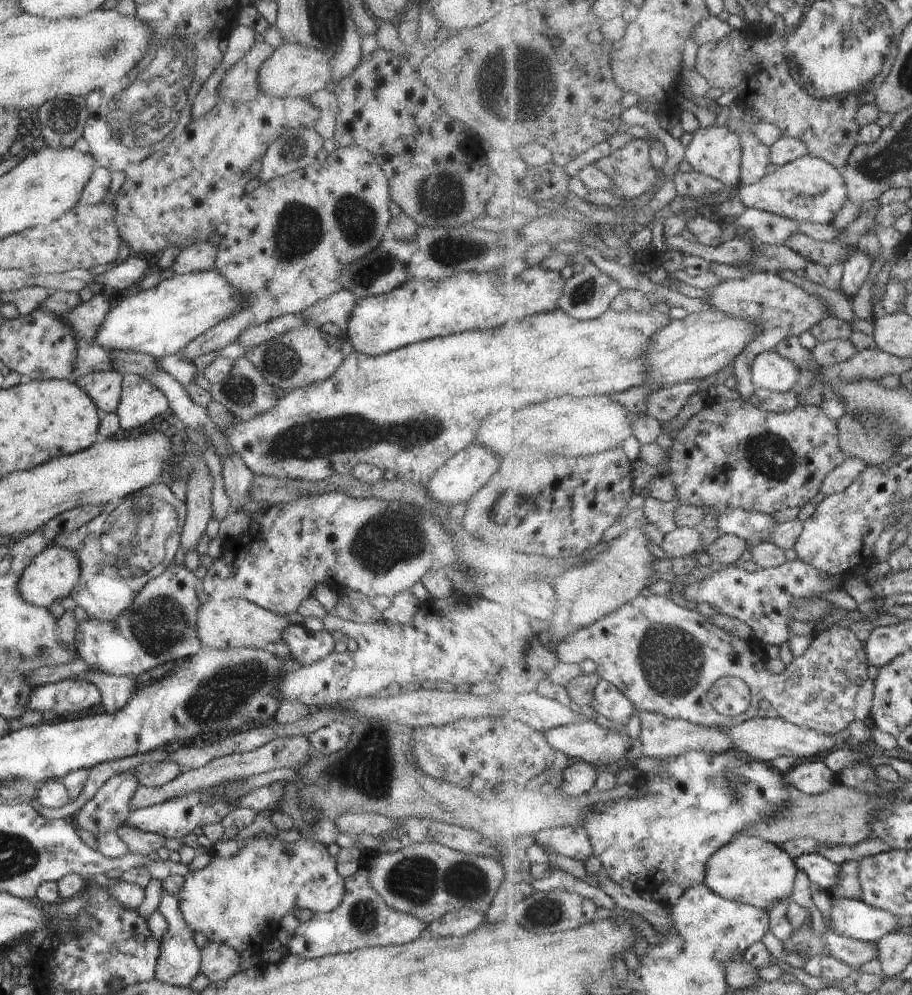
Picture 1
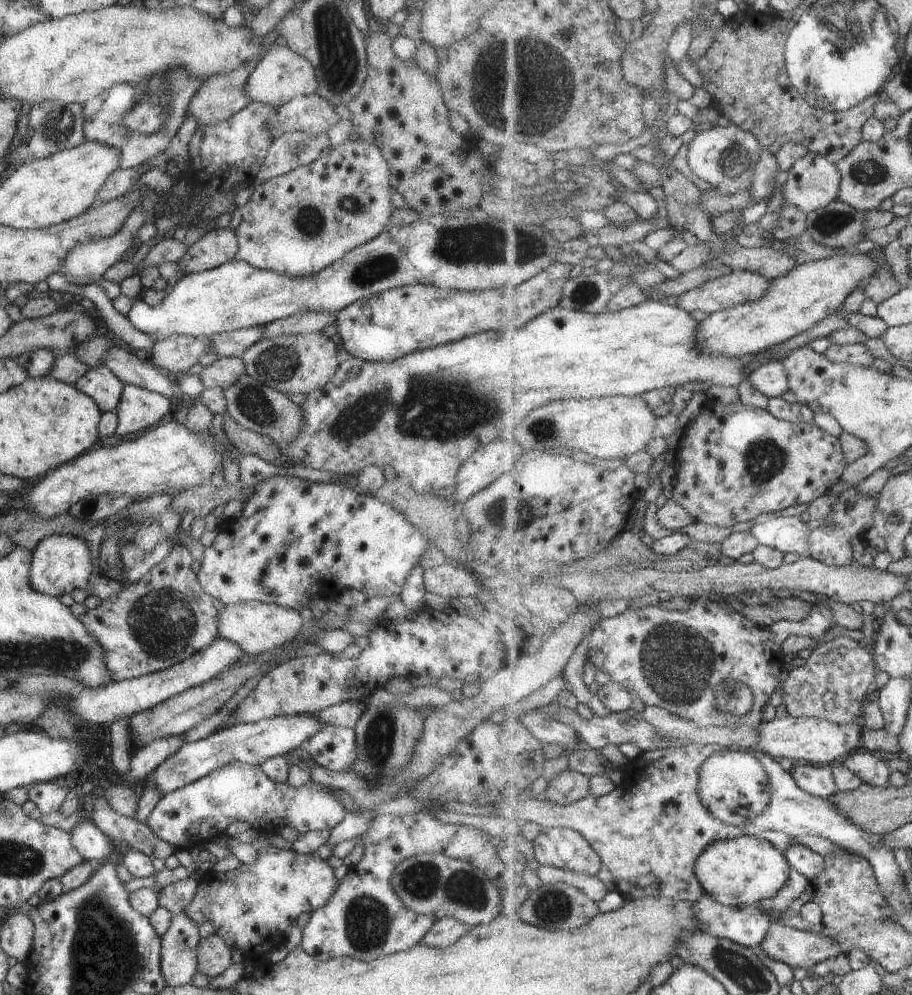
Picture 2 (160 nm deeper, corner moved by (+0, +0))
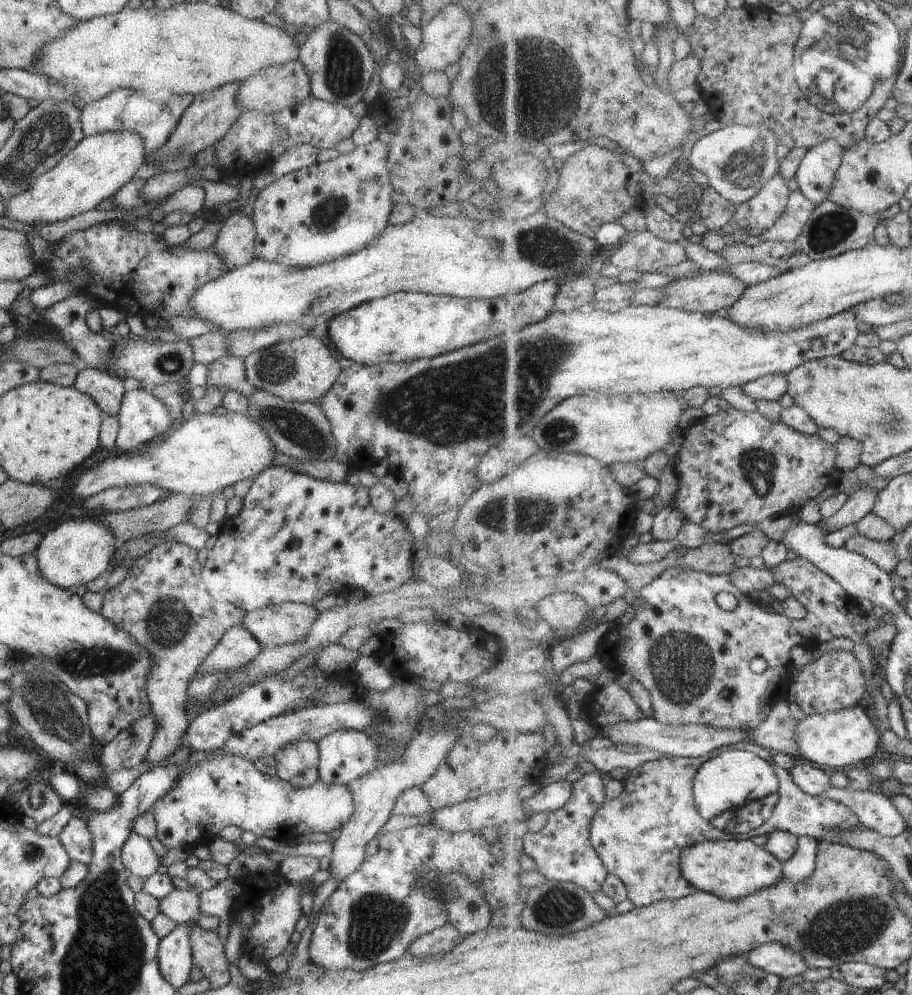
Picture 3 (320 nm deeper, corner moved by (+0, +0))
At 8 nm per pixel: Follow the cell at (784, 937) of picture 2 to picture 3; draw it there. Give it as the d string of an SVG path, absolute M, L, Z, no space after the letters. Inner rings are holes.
M767 943L766 945L758 946L748 954L748 957L755 967L759 967L781 978L799 976L808 968L803 957L800 957L791 947L784 947L782 943Z

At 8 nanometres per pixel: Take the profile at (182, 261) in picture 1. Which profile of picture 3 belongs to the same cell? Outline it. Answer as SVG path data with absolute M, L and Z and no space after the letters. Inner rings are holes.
M232 211L222 222L211 247L230 267L240 267L254 258L256 230L251 217Z

